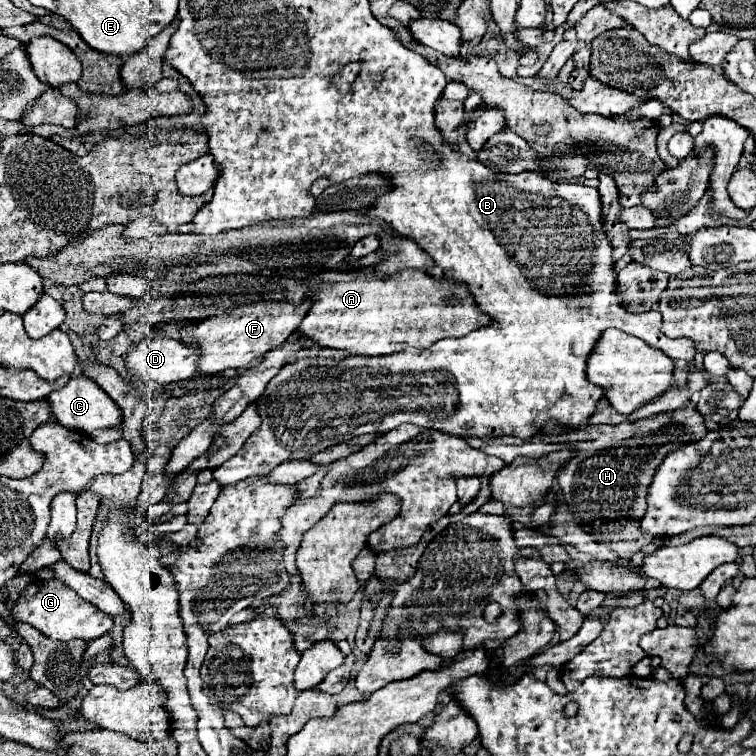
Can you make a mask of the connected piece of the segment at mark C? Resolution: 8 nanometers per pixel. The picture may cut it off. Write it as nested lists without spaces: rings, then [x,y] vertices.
[[[74,374],[66,386],[54,390],[48,398],[50,404],[50,412],[56,418],[58,424],[70,428],[70,430],[82,430],[86,434],[98,430],[98,428],[116,428],[122,422],[122,414],[120,408],[114,406],[114,402],[104,394],[104,390],[90,378],[86,378],[86,374]]]

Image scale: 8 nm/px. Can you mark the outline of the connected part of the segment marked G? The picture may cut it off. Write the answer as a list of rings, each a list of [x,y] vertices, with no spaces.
[[[34,580],[18,598],[18,602],[12,608],[12,624],[26,622],[40,630],[44,636],[52,640],[86,640],[92,642],[100,638],[102,634],[110,632],[112,618],[104,612],[100,612],[94,604],[82,600],[72,588],[64,586],[60,580]]]

